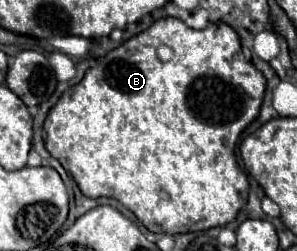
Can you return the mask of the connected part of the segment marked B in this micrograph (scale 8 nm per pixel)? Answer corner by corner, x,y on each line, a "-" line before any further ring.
174,17
158,19
152,27
142,31
140,35
124,41
120,47
112,49
104,57
98,59
96,67
88,69
84,73
84,79
74,85
68,91
62,93
58,103
50,109
45,122
44,129
48,137
45,138
45,147
48,153
60,161
60,165
74,177
80,191
86,197
114,197
118,199
126,209
130,209
138,221
152,233
188,233
188,231
204,231
210,227
222,227
236,219
238,211
246,205
248,199
249,183
248,177
240,173
238,161
234,157
236,141
240,133
258,117
262,97
266,89
266,79
260,71
252,67
250,61
242,61
242,49
240,39
236,31
226,23
210,23
206,29
196,31
190,29
186,23

